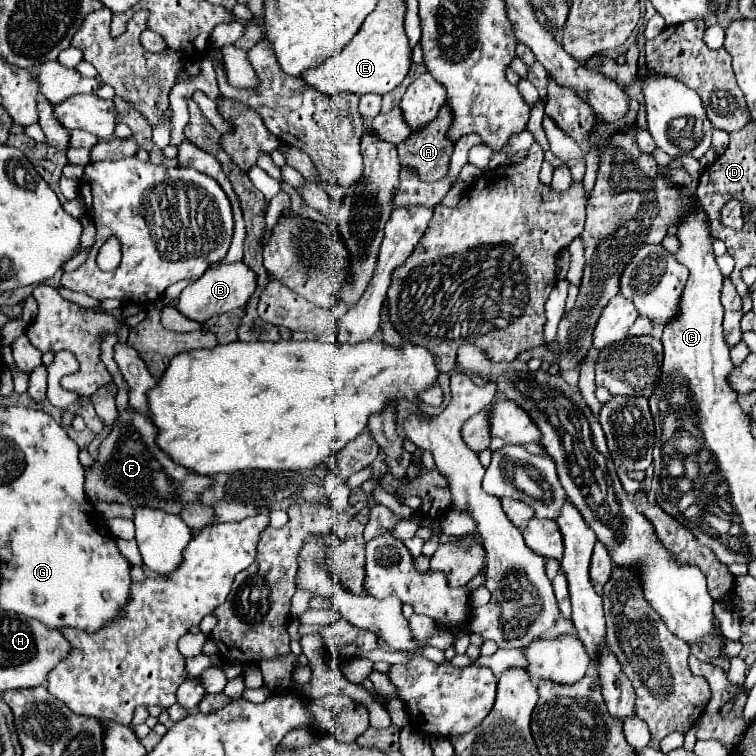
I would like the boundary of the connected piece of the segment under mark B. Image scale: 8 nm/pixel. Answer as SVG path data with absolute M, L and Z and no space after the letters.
M222 263L218 269L208 269L200 279L190 283L178 301L178 311L192 321L208 321L214 315L244 307L256 289L256 275L244 263Z

